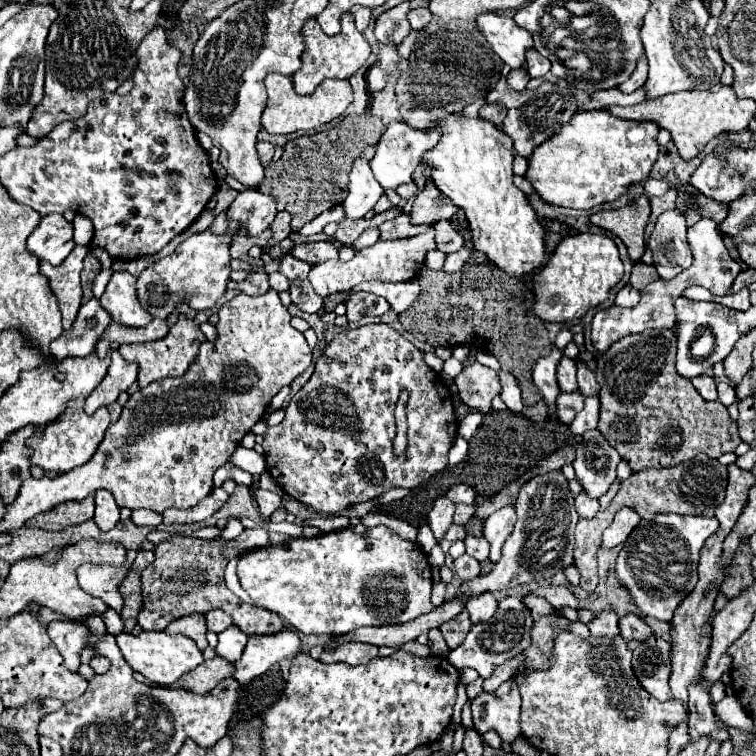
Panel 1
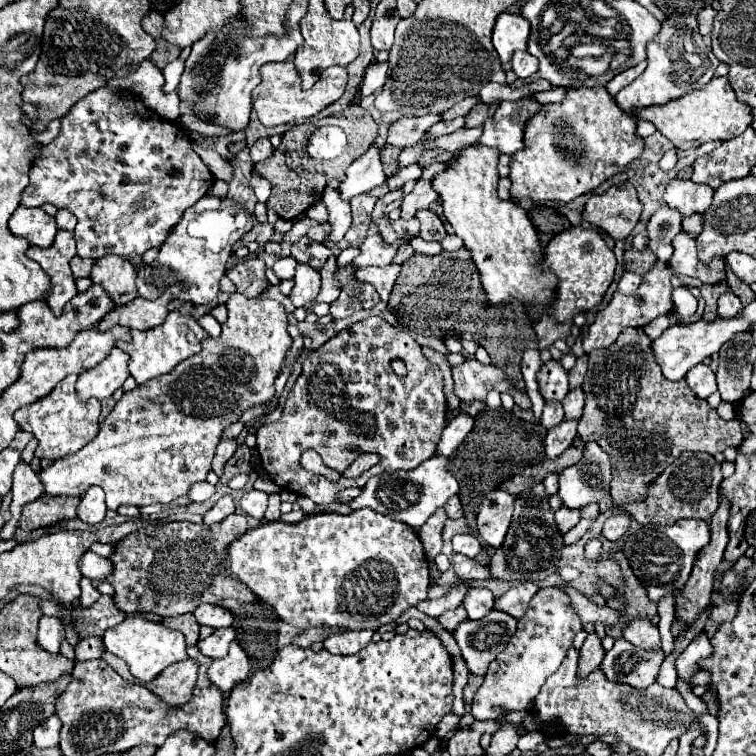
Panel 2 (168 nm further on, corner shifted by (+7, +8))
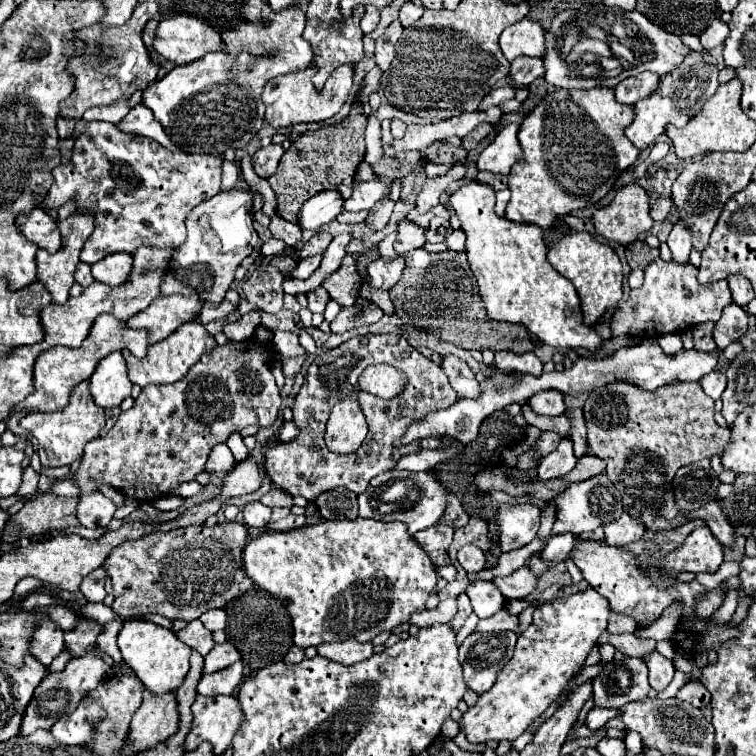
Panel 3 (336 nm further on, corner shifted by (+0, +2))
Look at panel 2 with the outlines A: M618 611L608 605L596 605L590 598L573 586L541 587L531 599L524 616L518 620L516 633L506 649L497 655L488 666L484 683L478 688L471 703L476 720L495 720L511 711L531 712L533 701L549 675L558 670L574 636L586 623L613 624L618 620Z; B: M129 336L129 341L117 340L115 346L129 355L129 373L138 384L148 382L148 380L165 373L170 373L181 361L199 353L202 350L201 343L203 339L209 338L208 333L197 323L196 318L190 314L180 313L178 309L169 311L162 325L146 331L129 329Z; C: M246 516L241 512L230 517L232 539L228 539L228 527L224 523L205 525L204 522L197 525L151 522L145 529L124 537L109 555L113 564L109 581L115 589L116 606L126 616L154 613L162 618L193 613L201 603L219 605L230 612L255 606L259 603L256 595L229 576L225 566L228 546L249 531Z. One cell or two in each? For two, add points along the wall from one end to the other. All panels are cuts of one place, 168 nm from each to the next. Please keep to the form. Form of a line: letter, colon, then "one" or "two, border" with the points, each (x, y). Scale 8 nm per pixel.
A: two, border (561, 587), (561, 590), (569, 600), (569, 607), (583, 623)
B: one
C: one

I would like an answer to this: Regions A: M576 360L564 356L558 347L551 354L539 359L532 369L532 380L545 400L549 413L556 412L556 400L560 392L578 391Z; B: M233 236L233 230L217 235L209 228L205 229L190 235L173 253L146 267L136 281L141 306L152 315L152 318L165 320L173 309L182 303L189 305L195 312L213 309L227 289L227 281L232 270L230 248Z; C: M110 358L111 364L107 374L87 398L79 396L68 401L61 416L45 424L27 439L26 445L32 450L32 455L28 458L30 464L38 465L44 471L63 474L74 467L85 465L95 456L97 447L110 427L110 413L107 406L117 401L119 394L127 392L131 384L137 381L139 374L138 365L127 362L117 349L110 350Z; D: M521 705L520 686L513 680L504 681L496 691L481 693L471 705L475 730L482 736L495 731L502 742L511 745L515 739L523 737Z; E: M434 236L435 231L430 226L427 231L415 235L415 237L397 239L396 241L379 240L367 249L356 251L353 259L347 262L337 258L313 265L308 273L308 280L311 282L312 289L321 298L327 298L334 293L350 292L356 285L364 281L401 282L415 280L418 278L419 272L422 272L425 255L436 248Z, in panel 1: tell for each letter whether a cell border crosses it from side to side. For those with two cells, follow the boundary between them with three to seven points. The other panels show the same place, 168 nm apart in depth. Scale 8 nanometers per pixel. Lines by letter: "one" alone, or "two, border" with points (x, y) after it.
A: two, border (564, 356), (556, 364), (555, 370), (556, 383), (560, 391)
B: one
C: two, border (86, 398), (83, 409), (88, 414), (92, 414), (103, 405), (106, 406)
D: one
E: one

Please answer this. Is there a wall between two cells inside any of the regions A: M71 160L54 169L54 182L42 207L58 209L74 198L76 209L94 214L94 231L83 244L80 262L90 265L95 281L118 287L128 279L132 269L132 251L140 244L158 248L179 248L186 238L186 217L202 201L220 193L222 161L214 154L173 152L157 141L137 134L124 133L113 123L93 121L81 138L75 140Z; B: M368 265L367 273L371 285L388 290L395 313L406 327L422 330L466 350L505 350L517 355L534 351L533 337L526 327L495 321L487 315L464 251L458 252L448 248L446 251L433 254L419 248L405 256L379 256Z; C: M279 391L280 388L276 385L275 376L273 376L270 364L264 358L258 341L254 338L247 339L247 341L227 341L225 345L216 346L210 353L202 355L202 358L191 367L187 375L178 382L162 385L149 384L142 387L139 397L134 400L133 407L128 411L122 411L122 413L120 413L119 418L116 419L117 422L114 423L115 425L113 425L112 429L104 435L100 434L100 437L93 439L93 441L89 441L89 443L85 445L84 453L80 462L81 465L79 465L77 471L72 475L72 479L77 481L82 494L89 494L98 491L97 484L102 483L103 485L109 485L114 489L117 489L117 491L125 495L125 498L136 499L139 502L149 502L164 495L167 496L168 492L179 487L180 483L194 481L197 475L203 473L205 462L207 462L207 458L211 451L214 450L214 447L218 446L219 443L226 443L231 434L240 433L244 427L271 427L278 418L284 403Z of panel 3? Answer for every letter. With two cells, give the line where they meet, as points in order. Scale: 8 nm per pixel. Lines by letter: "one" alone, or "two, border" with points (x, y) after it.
A: two, border (131, 254), (126, 250), (118, 250), (107, 254), (90, 265)
B: two, border (404, 256), (405, 264), (401, 275), (398, 281), (388, 290)
C: one

